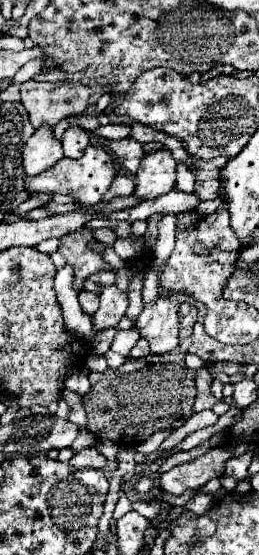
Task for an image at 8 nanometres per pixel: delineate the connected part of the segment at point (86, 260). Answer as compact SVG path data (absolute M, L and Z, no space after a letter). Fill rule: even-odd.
M79 229L71 237L63 237L61 245L59 245L61 255L75 269L75 291L83 289L83 281L89 275L93 275L93 273L97 273L101 269L111 269L103 261L101 255L97 255L97 253L93 253L93 251L87 249L87 243L91 239L93 239L93 235L91 235L89 229Z

